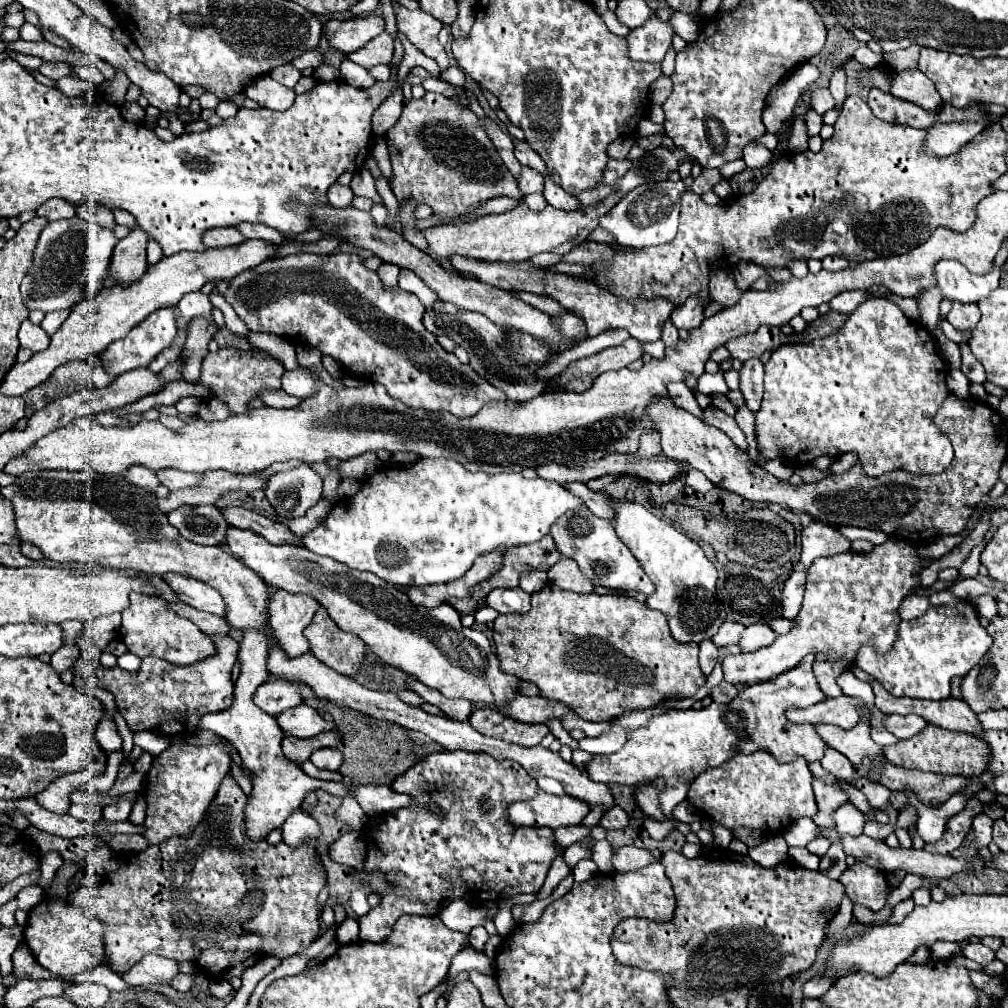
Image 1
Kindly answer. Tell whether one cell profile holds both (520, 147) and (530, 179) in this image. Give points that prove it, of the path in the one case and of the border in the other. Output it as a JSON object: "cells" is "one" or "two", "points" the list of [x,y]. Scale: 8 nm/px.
{"cells":"two","points":[[522,166],[530,166],[531,168],[537,170],[537,172],[540,172],[542,175],[544,175]]}

